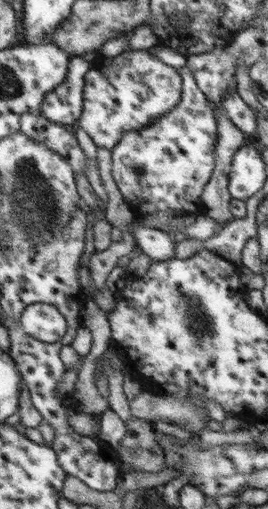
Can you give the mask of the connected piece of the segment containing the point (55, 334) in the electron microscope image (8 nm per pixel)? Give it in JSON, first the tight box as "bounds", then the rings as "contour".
{"bounds":[21,303,67,343],"contour":[[[35,303],[22,313],[21,326],[32,338],[55,343],[65,335],[67,322],[54,306]]]}

